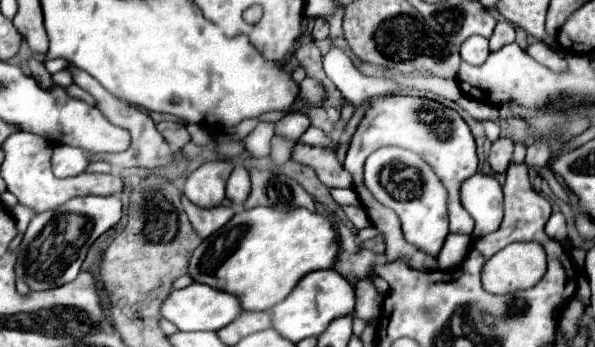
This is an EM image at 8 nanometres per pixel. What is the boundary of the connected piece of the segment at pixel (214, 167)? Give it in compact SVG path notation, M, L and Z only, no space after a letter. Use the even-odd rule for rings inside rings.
M216 159L192 171L184 183L184 195L200 207L216 207L224 201L224 185L234 171L232 159Z

